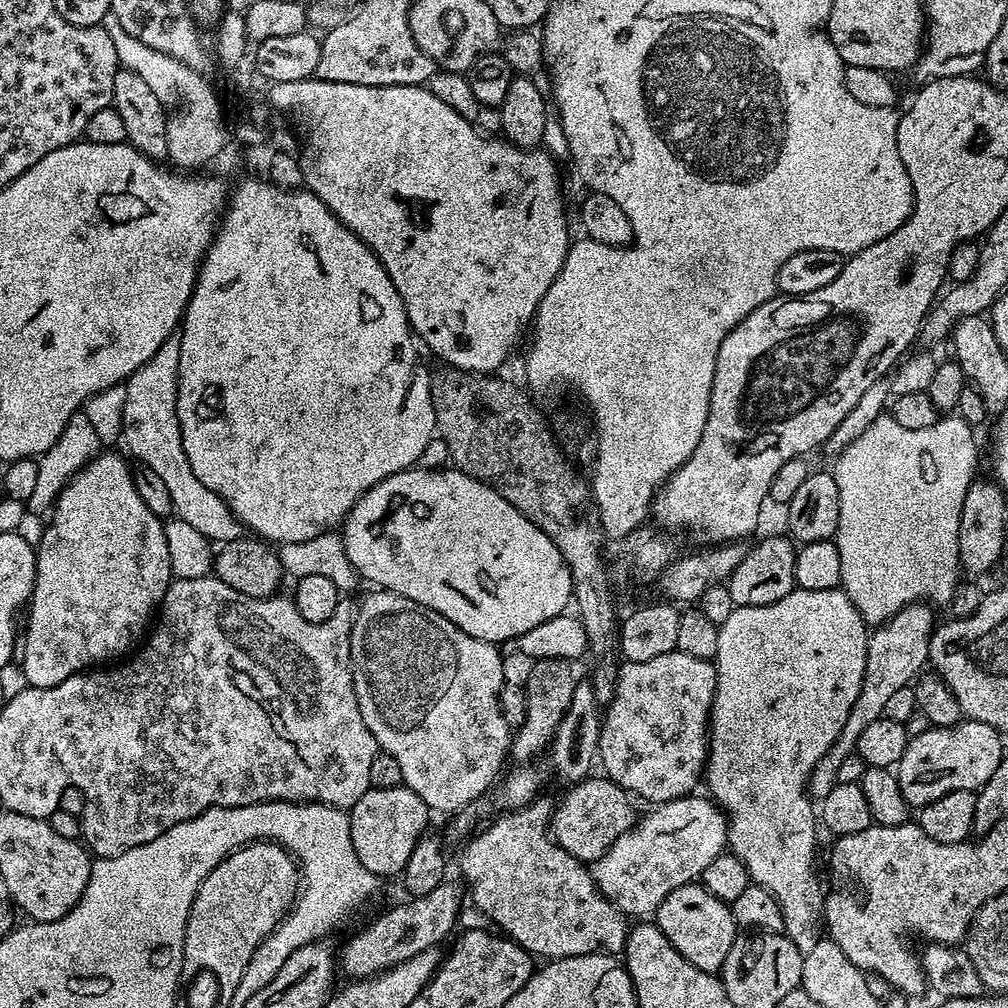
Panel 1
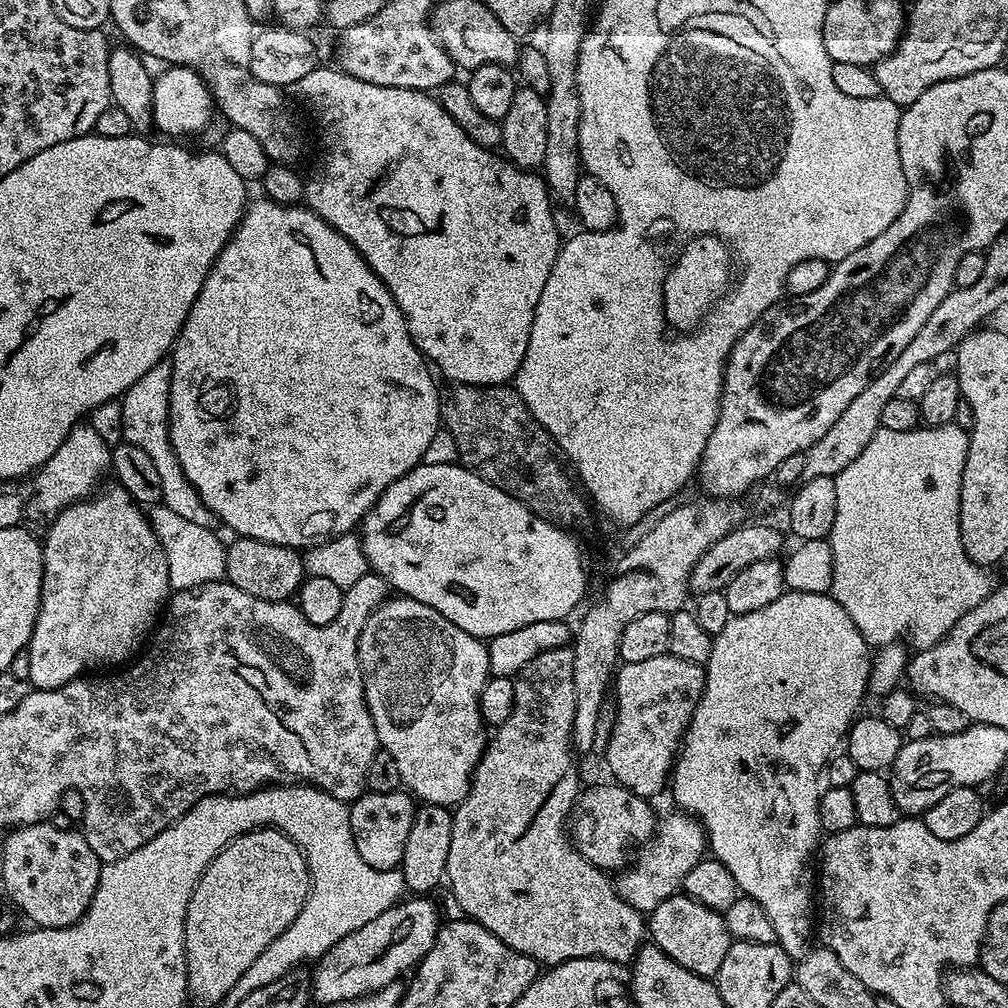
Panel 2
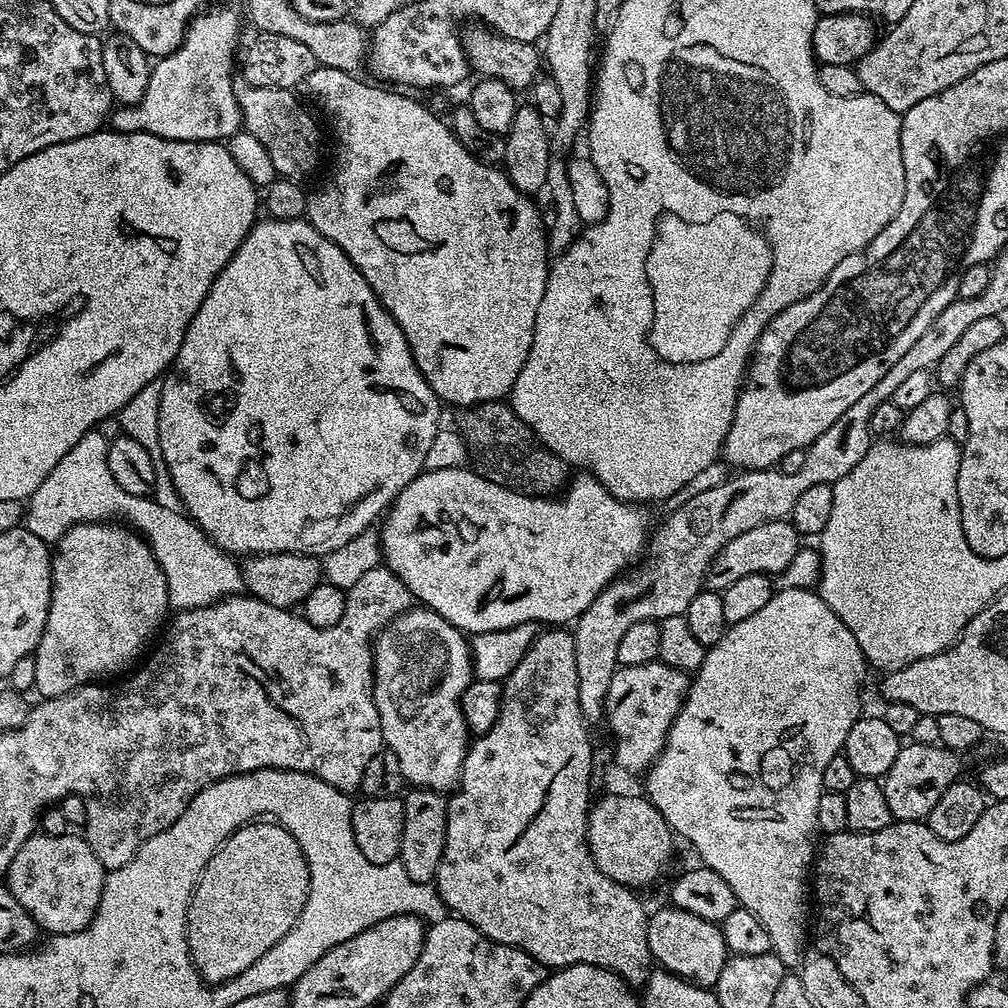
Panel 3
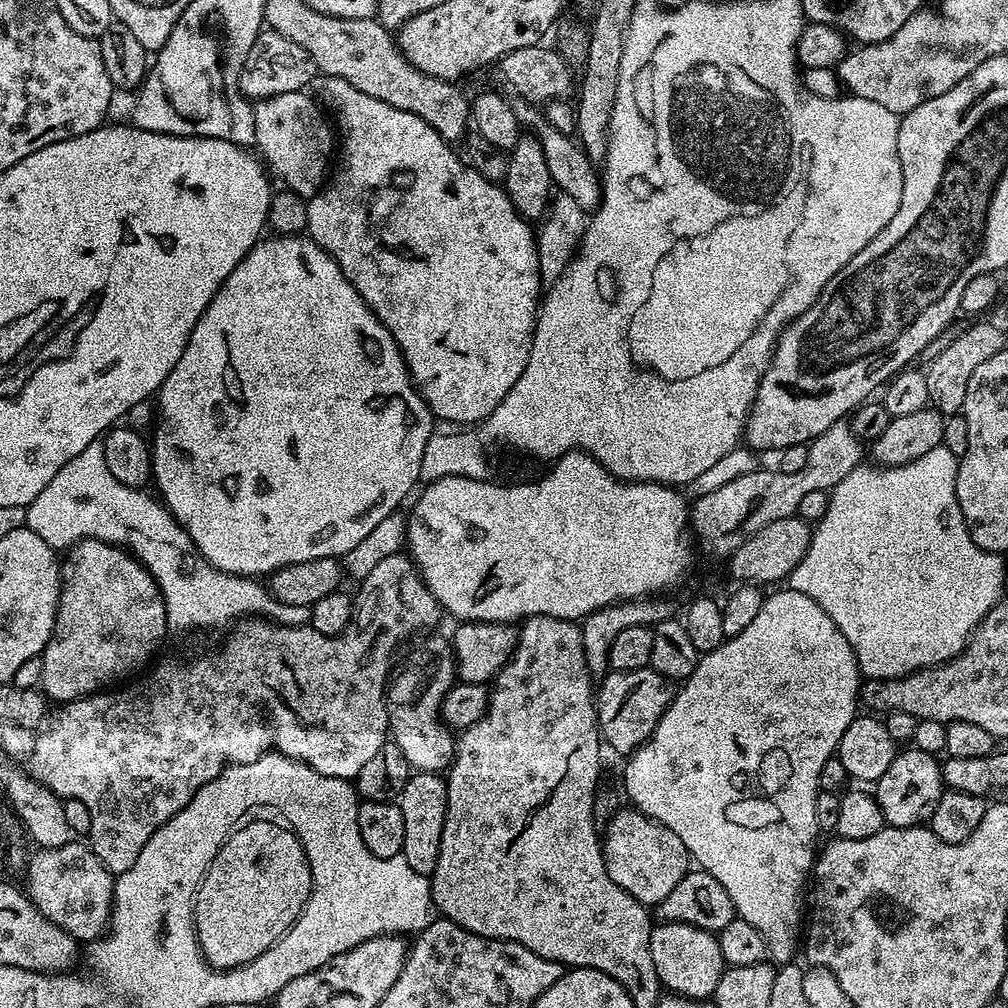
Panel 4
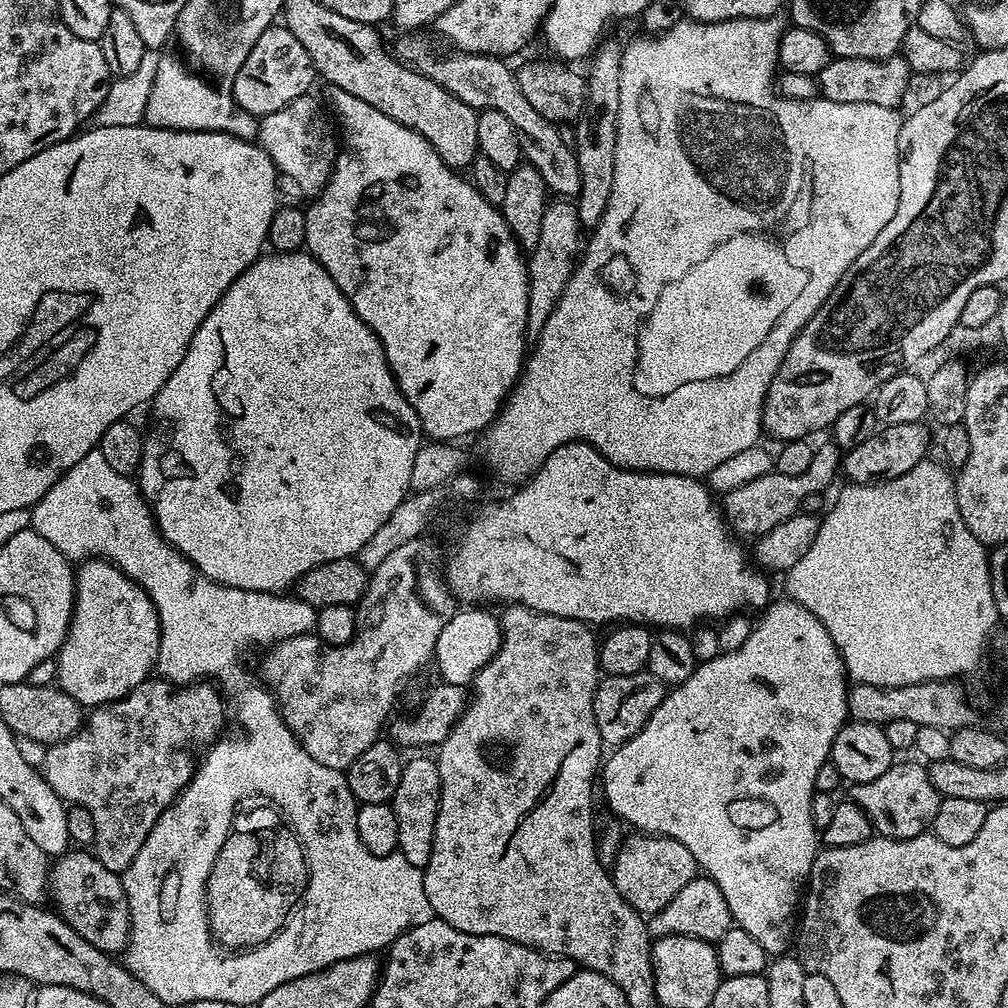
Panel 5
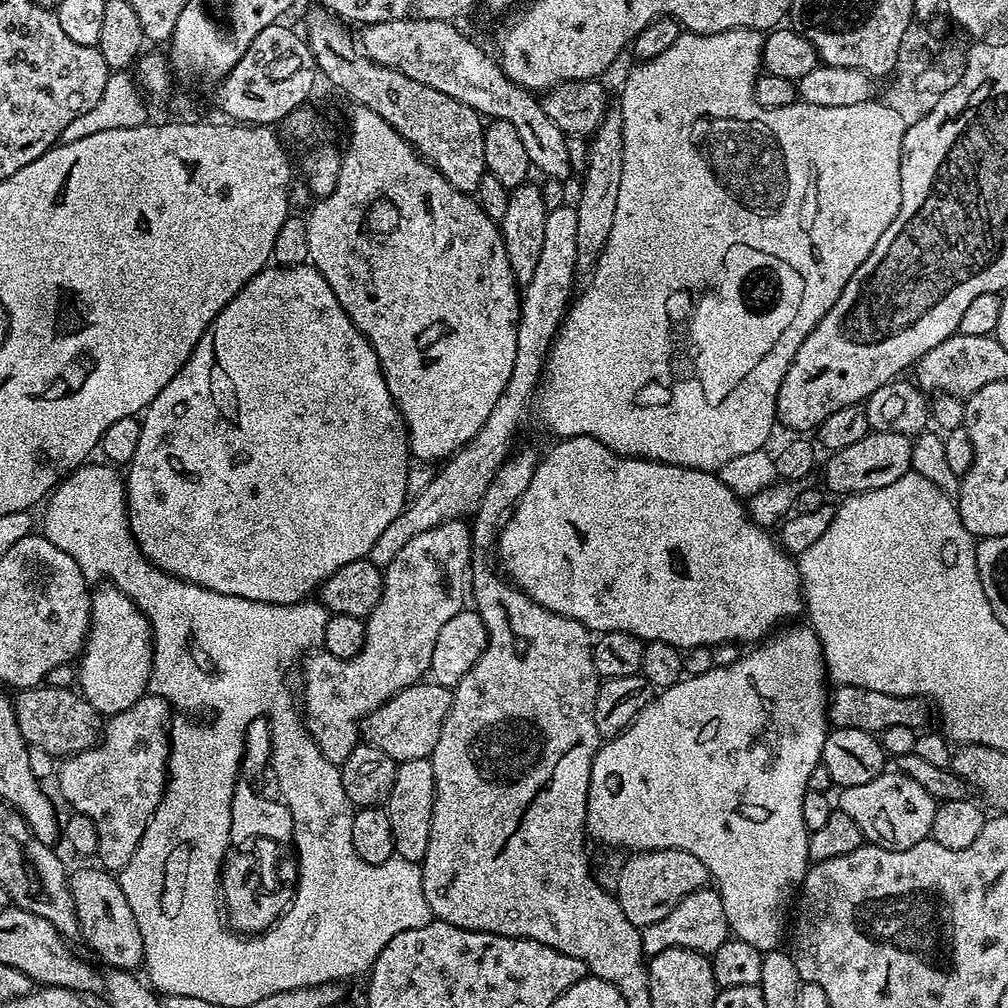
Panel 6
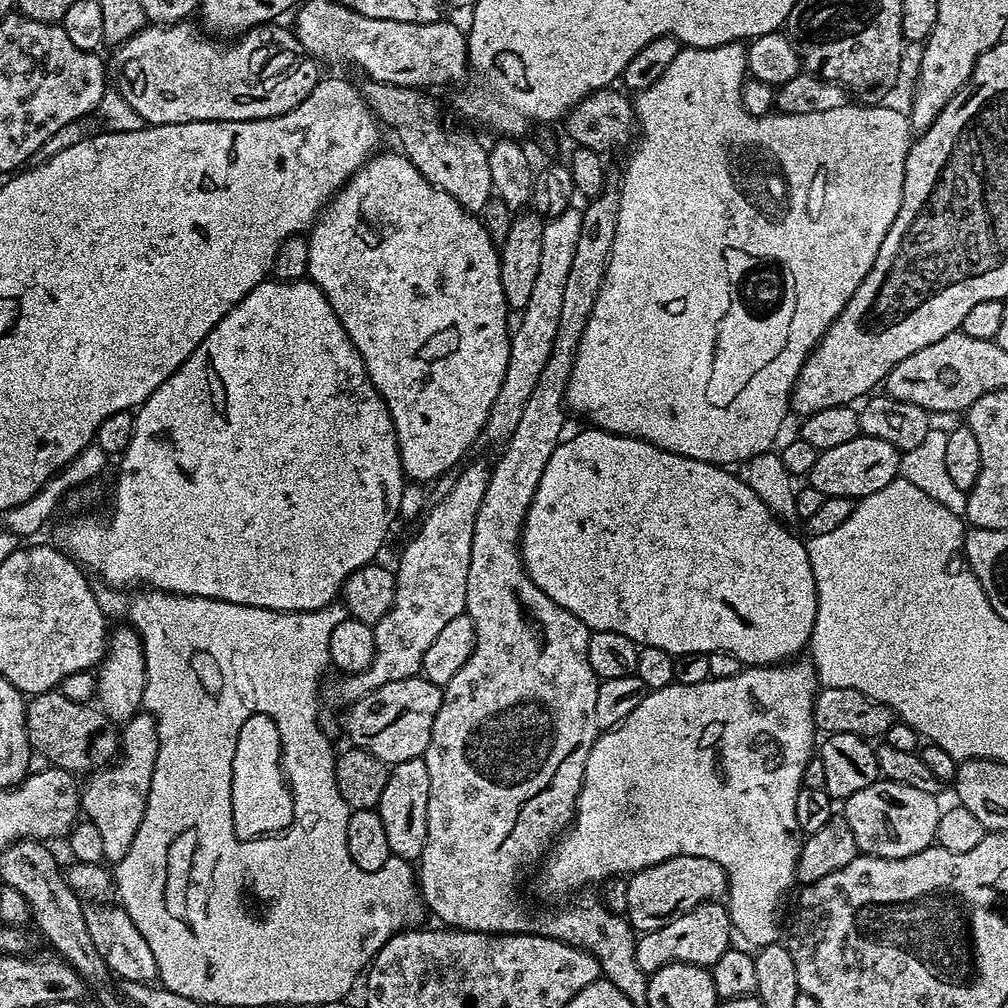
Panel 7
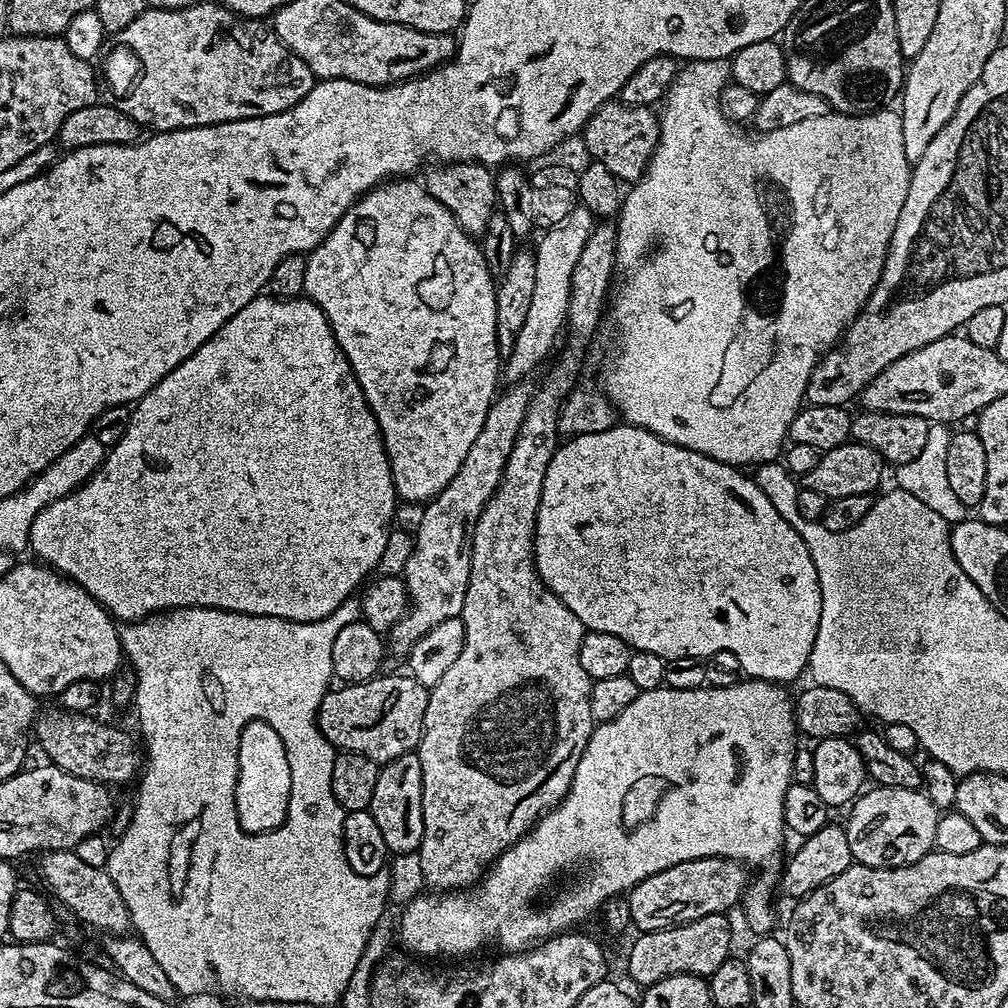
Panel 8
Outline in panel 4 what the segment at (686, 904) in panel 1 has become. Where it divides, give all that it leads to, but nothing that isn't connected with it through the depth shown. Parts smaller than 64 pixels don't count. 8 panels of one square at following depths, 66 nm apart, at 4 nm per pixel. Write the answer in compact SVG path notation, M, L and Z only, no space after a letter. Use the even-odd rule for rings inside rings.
M669 920L657 923L650 934L650 958L654 958L654 970L660 979L661 989L674 996L691 1000L708 1000L715 997L718 982L725 970L722 950L716 936L698 926Z

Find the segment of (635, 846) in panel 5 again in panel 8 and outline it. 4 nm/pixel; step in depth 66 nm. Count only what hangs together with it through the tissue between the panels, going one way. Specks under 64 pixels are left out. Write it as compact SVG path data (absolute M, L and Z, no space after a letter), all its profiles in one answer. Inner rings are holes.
M707 856L690 862L678 862L678 866L670 866L670 870L650 874L650 878L638 882L638 886L627 893L631 927L640 932L653 932L706 918L706 914L731 913L731 908L741 903L749 883L749 869L738 860Z

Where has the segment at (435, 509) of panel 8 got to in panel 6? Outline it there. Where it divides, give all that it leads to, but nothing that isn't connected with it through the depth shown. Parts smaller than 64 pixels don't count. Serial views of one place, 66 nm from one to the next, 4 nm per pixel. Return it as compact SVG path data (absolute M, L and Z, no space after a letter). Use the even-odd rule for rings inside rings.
M448 520L445 524L439 524L436 528L426 530L426 534L420 534L416 538L411 538L410 542L407 542L406 546L402 547L402 550L398 552L398 556L383 569L384 593L378 604L374 606L372 613L366 617L362 650L358 650L358 654L354 658L334 658L334 654L323 650L313 651L311 654L303 657L304 700L302 696L302 719L305 728L308 729L308 733L314 738L318 750L322 750L322 754L331 764L339 766L346 758L350 758L350 754L356 749L357 744L361 743L362 722L371 712L378 710L378 706L382 706L390 698L394 698L394 694L398 694L404 688L409 688L412 684L421 683L429 675L432 659L434 658L434 642L438 642L438 633L442 630L442 626L446 626L446 622L450 622L450 618L454 618L454 614L458 614L465 607L466 577L469 575L471 562L472 530L464 520Z

